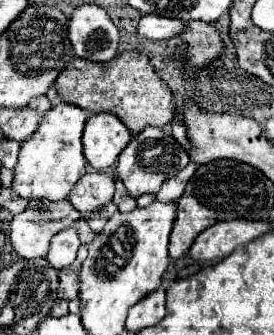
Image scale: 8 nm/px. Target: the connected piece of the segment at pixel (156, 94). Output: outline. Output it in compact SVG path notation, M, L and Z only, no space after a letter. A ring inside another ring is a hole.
M125 51L107 65L95 65L79 57L71 59L71 65L55 81L59 97L65 103L79 105L91 113L113 113L117 115L131 135L139 135L147 125L165 127L173 121L175 99L169 85L157 75L151 61L139 51Z

